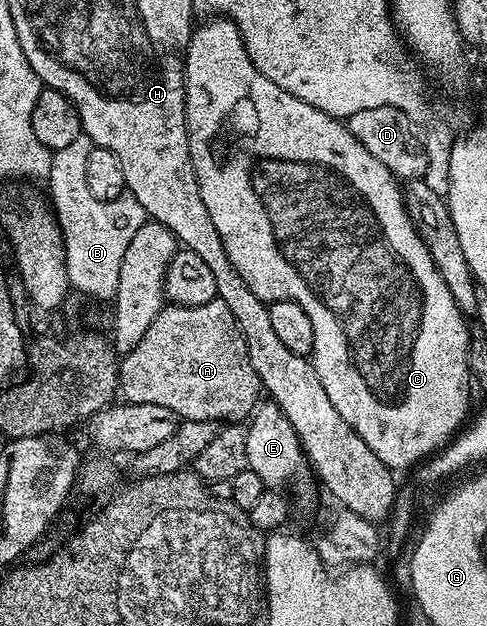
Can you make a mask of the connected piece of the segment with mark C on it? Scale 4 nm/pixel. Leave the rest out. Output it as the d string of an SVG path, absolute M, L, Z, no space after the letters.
M209 20L212 20L209 24L201 28L199 25L193 31L192 40L188 44L189 53L184 65L184 113L192 165L196 171L202 202L206 202L206 210L210 214L210 222L214 222L214 230L218 230L234 270L238 270L242 282L246 282L246 286L250 286L250 290L254 290L260 300L293 300L302 306L302 310L306 310L306 314L310 314L310 326L314 326L314 346L310 359L330 402L334 402L334 410L346 418L358 438L362 438L362 442L366 442L366 446L370 446L370 450L382 458L386 467L393 470L411 469L444 448L469 419L469 321L454 302L454 294L450 294L442 274L438 274L434 258L430 258L427 246L412 225L408 211L404 209L401 181L362 146L362 142L351 133L343 119L327 116L322 110L302 102L302 98L294 98L294 94L286 94L274 86L274 82L270 82L270 78L266 78L266 74L254 66L242 42L242 34L232 20Z

